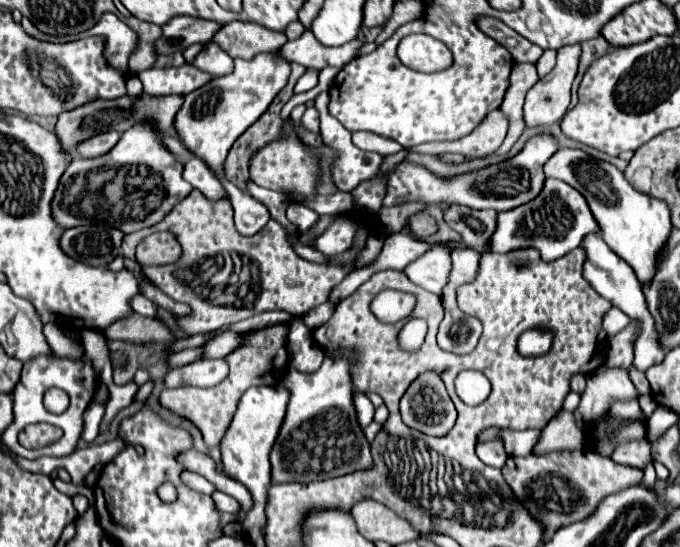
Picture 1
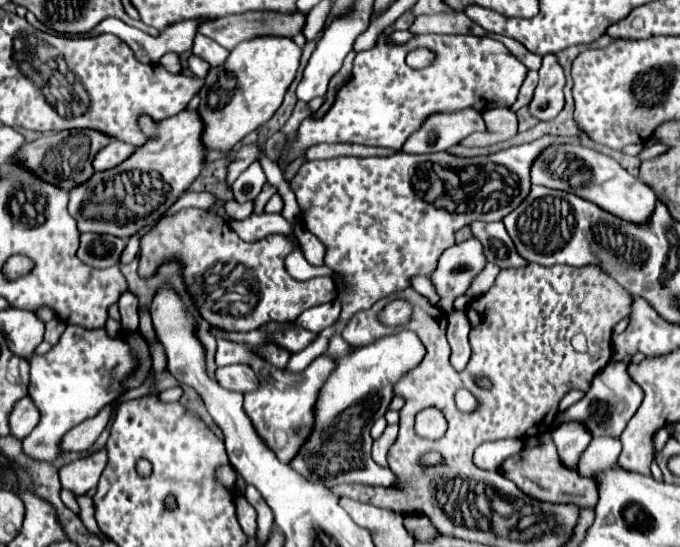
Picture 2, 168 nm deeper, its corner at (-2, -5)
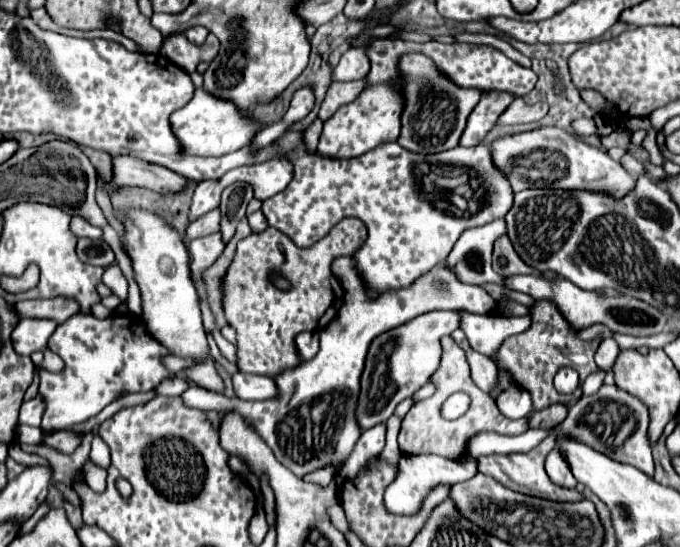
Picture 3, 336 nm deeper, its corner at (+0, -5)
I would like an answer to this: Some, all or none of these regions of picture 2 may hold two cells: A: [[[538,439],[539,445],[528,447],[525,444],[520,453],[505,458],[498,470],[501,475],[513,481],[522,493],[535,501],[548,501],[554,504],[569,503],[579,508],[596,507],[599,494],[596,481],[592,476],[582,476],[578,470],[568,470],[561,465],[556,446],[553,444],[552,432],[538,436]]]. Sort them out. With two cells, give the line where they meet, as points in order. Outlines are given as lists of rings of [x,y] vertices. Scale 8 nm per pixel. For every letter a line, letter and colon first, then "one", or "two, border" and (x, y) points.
A: one

